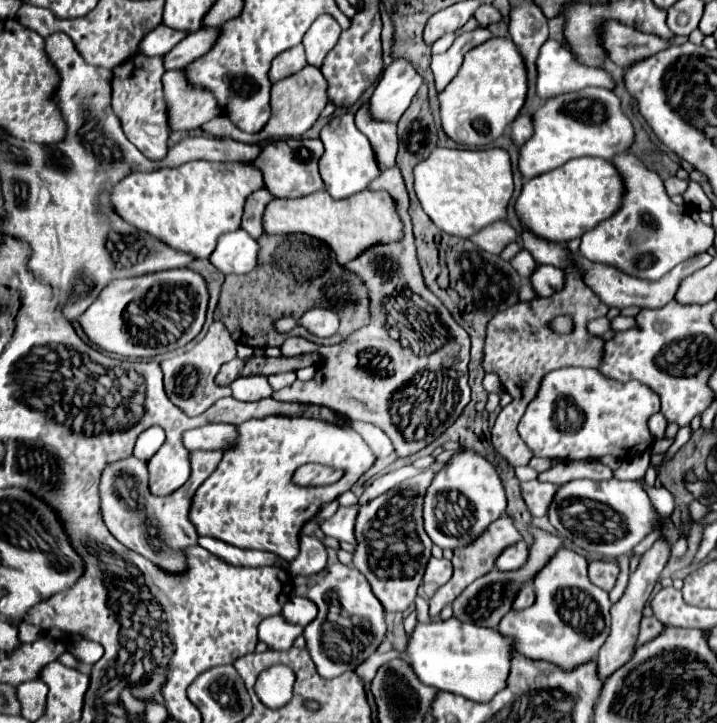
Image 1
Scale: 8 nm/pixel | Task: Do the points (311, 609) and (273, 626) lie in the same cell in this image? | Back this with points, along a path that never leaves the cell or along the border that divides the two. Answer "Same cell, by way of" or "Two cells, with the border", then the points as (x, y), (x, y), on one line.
Two cells, with the border (281, 614), (287, 620), (291, 620), (292, 623), (297, 623), (304, 627)

